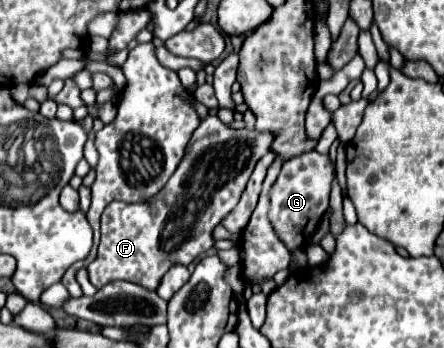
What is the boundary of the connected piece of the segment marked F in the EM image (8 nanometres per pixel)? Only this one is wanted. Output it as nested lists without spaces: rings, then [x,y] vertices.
[[[205,116],[197,130],[193,132],[185,156],[167,182],[167,186],[151,198],[151,202],[143,204],[125,204],[125,202],[111,202],[107,204],[103,216],[100,218],[101,238],[98,246],[97,258],[87,266],[89,280],[95,288],[111,280],[129,280],[147,290],[155,290],[167,268],[173,264],[189,264],[201,252],[207,252],[213,246],[211,232],[213,228],[227,216],[227,212],[239,202],[239,196],[261,156],[269,152],[273,136],[269,132],[255,132],[255,130],[221,130],[223,124],[217,116]]]

